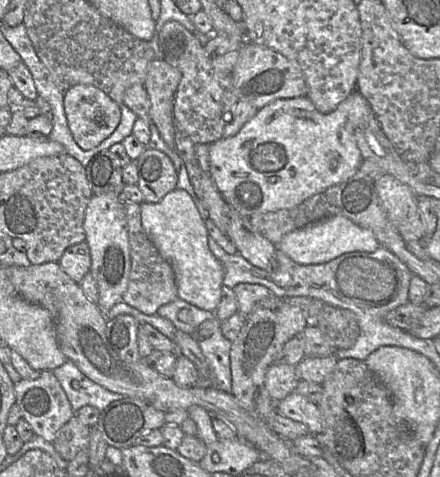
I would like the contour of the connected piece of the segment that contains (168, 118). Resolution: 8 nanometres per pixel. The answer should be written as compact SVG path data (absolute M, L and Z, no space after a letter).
M161 59L149 63L144 82L150 102L150 120L167 146L174 148L173 105L176 90L181 79L178 68Z

